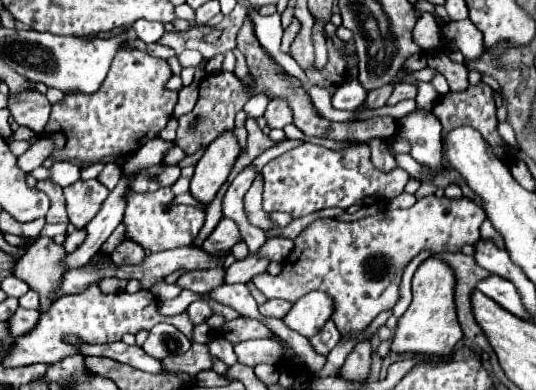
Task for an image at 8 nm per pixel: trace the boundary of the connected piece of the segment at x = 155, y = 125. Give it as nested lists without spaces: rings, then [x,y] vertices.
[[[120,49],[100,91],[94,95],[64,95],[64,99],[52,107],[50,121],[42,135],[50,137],[56,145],[52,157],[58,161],[80,159],[88,167],[106,155],[132,155],[142,143],[158,137],[174,111],[178,91],[164,89],[170,77],[170,65],[164,59],[142,51]]]

